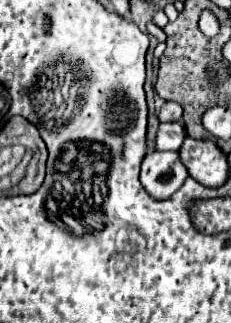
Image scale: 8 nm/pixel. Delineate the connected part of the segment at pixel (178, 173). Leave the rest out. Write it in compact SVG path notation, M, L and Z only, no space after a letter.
M150 152L142 160L140 182L156 200L168 200L184 184L188 172L178 152Z

